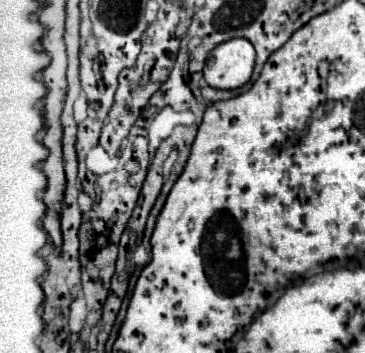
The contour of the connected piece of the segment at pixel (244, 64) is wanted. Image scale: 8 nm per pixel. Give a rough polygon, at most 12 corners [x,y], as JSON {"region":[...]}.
{"region":[[247,38],[213,48],[203,76],[213,88],[243,86],[255,66]]}

